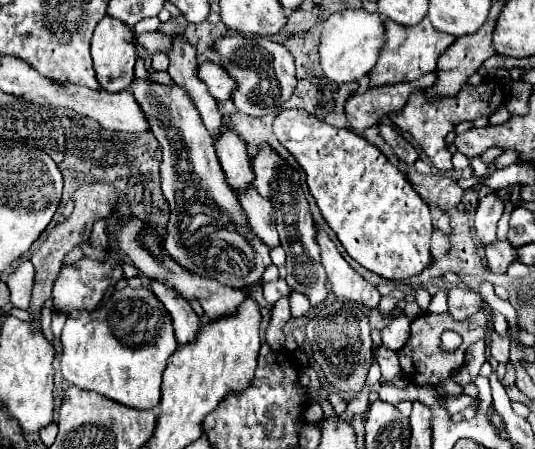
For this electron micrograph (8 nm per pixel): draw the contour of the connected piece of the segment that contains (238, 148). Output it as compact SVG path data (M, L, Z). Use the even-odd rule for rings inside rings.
M226 127L216 137L216 155L226 175L226 183L238 195L246 193L254 185L254 171L252 171L252 157L248 153L246 141L230 127Z

